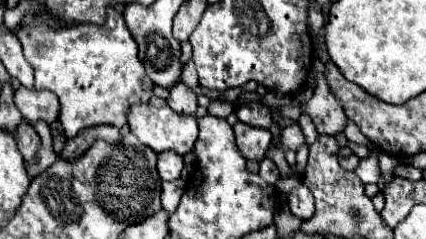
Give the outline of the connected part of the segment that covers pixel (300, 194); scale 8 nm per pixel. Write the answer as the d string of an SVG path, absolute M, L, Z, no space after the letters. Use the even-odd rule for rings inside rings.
M300 186L290 192L290 210L300 220L310 220L314 216L314 196L306 186Z

